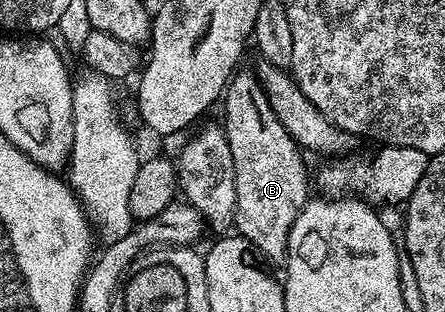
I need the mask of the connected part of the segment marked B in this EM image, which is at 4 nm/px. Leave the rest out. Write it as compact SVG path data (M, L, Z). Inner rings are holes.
M251 73L232 75L222 95L223 106L222 127L229 141L236 173L235 229L250 240L257 253L265 259L283 259L288 253L290 228L294 228L294 220L310 198L305 155L290 132L282 128L282 120L274 116L274 108L270 108L270 100L266 100L262 84Z

